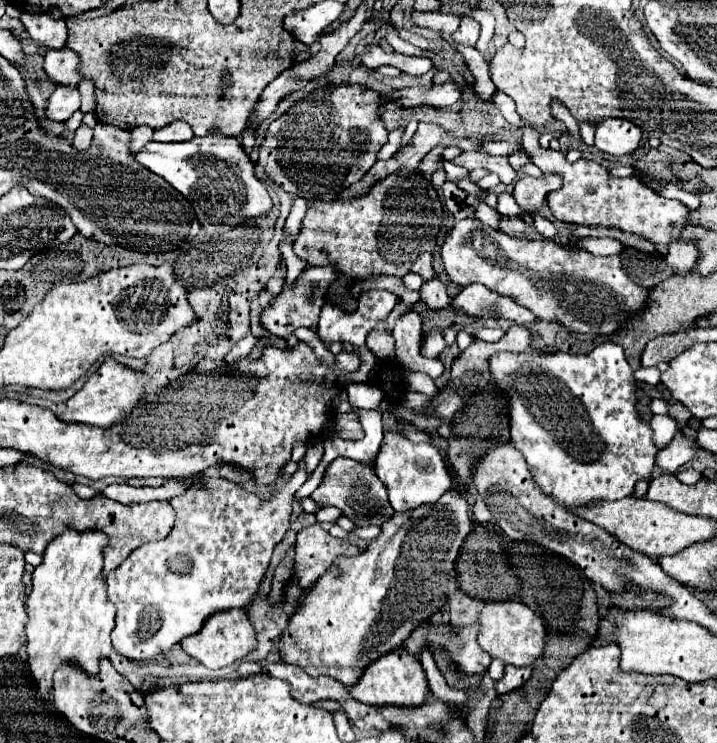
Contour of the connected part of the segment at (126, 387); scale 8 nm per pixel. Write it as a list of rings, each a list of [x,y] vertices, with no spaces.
[[[107,357],[103,365],[89,377],[89,381],[65,403],[63,415],[59,415],[61,421],[73,421],[73,423],[87,423],[97,427],[107,427],[123,421],[143,399],[147,393],[149,377],[143,371],[135,371],[123,363],[117,363],[113,357]]]

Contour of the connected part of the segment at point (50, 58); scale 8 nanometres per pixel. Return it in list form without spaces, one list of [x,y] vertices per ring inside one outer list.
[[[67,47],[63,49],[51,49],[45,55],[45,71],[51,81],[61,83],[61,85],[77,85],[83,77],[77,71],[79,65],[79,55],[75,51],[69,51]]]

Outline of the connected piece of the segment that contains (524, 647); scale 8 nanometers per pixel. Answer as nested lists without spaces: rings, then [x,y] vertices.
[[[517,601],[487,603],[479,613],[479,623],[481,623],[479,645],[493,659],[501,659],[509,665],[523,667],[523,665],[533,665],[533,661],[543,653],[545,627],[541,619],[533,611],[529,611],[529,607],[523,603]]]

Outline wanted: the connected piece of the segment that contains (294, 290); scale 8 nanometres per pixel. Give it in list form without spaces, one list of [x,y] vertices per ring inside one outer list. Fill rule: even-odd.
[[[325,265],[325,267],[309,267],[291,289],[283,289],[281,295],[261,313],[261,323],[263,327],[267,327],[273,335],[287,339],[289,335],[293,335],[293,331],[297,327],[317,327],[317,319],[319,319],[319,311],[323,305],[323,295],[327,293],[329,285],[337,279],[339,271],[335,265]]]

